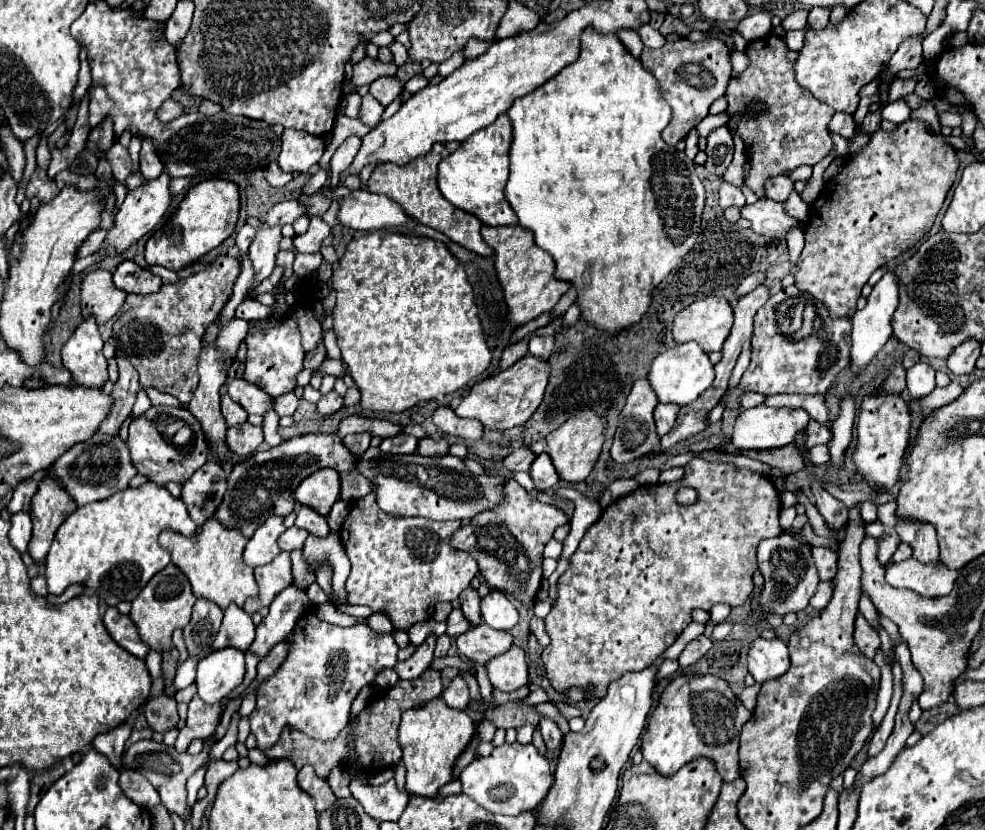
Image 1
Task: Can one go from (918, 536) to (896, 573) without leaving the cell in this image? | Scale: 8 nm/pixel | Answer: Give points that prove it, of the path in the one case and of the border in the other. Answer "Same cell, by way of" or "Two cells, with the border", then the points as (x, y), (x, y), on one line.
Two cells, with the border (913, 557), (915, 558), (915, 560), (917, 560), (917, 562), (922, 562), (925, 565), (935, 565), (937, 562), (939, 562), (939, 560)

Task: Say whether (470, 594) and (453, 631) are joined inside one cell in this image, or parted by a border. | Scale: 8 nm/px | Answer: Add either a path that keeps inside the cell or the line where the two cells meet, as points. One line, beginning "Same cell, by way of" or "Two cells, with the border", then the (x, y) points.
Two cells, with the border (461, 609), (464, 612), (466, 619), (468, 619), (468, 621), (473, 626)

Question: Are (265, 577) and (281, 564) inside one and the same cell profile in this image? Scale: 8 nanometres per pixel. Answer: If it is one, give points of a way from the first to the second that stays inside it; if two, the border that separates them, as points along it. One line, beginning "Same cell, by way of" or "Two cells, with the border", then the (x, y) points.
Same cell, by way of (274, 574)

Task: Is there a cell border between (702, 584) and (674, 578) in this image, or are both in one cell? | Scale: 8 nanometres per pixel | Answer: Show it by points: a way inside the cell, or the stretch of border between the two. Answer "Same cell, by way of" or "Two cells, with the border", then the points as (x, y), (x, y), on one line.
Same cell, by way of (691, 576)

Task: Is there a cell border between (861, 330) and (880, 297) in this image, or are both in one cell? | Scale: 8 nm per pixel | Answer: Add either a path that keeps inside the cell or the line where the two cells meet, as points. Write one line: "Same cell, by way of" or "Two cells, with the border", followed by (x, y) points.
Same cell, by way of (875, 317)

